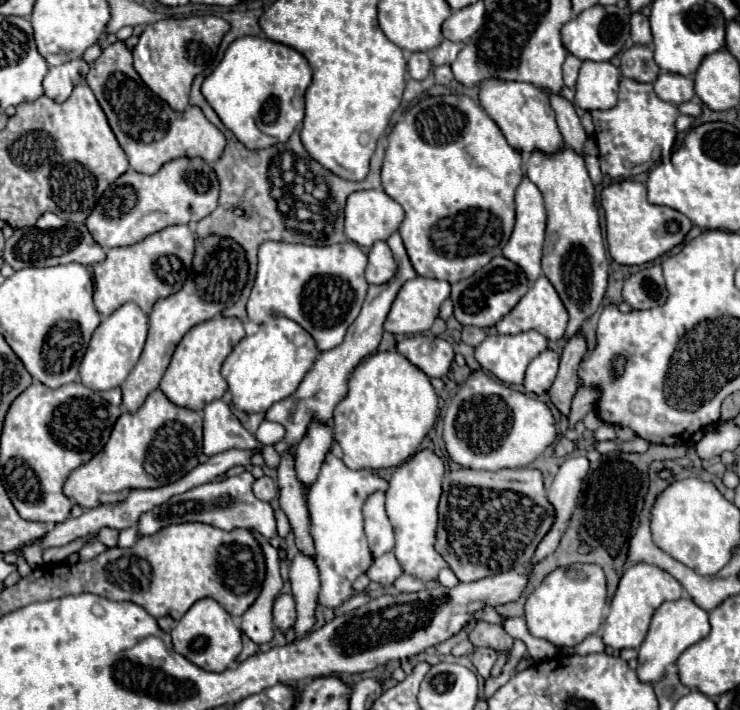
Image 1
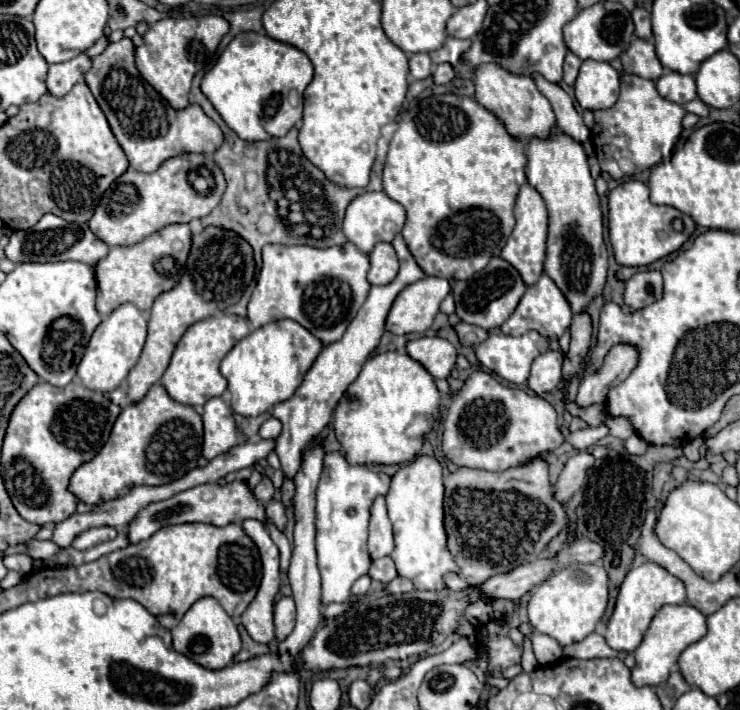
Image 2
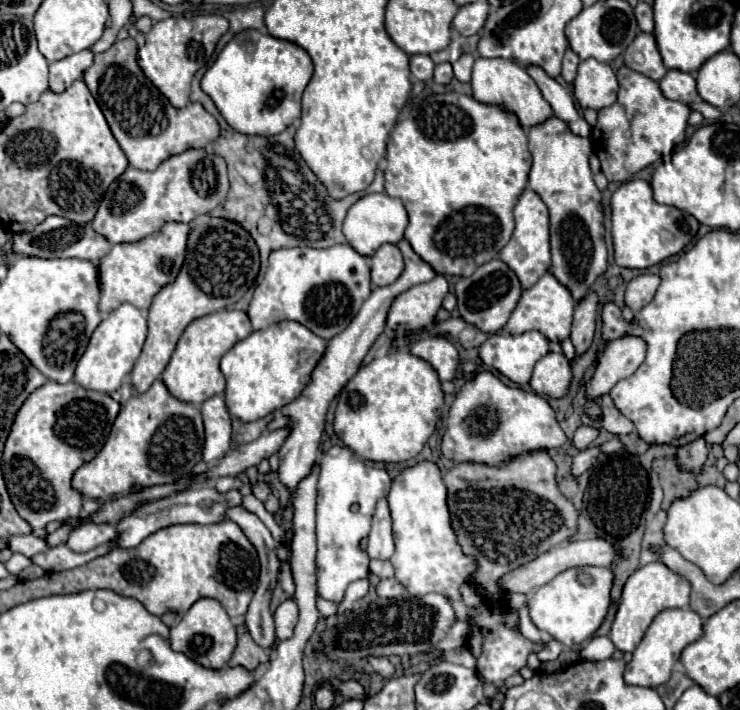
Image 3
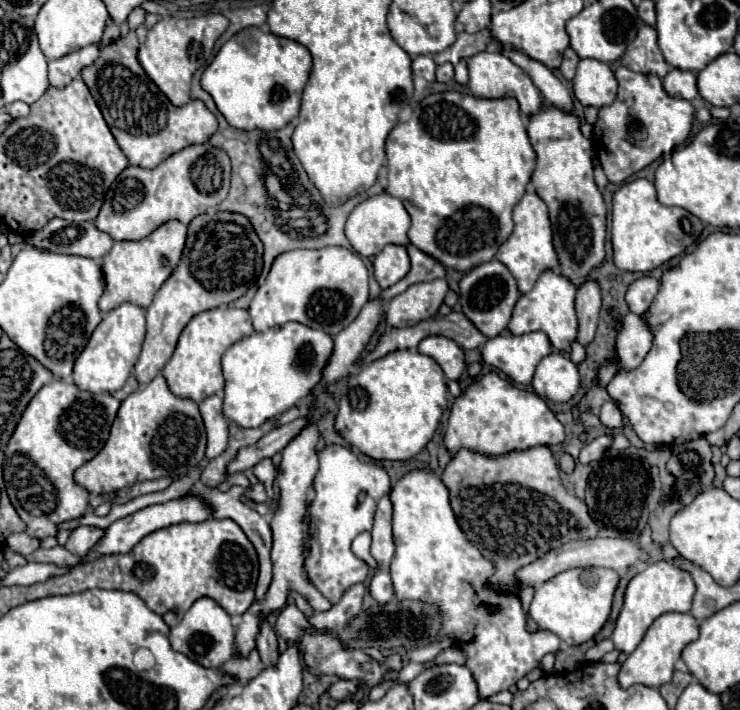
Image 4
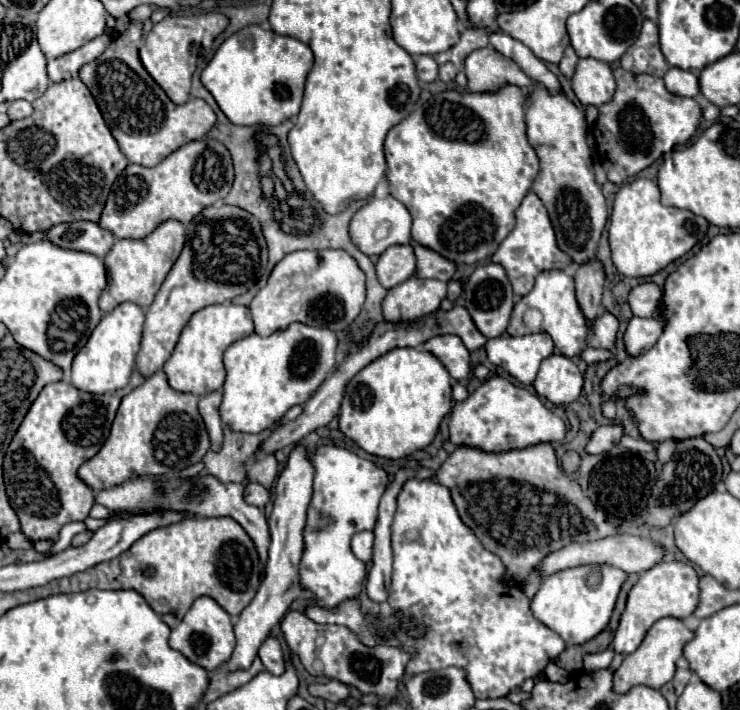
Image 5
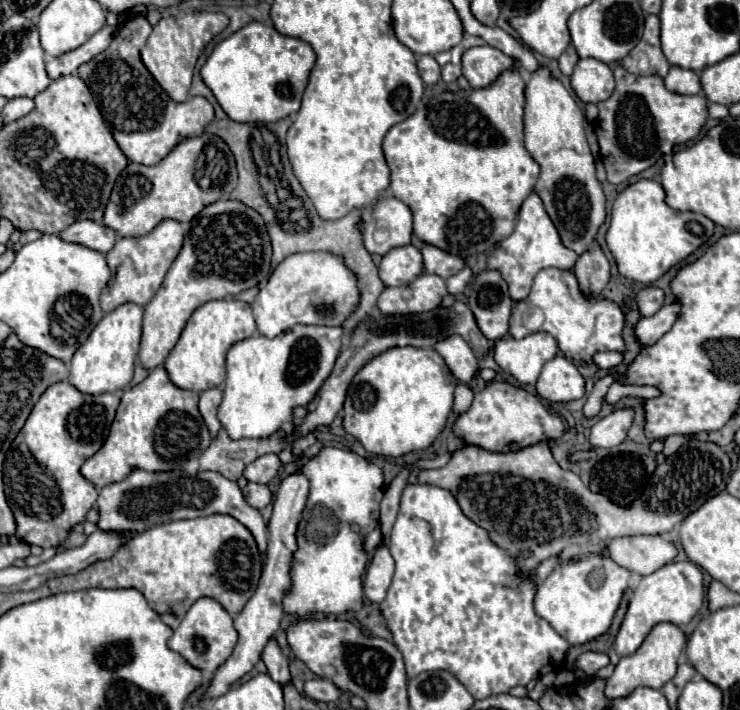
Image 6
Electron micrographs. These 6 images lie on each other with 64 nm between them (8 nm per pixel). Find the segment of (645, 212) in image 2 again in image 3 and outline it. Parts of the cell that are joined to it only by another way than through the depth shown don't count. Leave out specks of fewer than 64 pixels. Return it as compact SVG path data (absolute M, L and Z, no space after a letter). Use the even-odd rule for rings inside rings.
M632 180L620 184L612 194L612 240L614 240L614 260L622 268L650 268L662 260L678 254L696 236L700 222L674 206L664 206L654 202L652 188L646 180Z

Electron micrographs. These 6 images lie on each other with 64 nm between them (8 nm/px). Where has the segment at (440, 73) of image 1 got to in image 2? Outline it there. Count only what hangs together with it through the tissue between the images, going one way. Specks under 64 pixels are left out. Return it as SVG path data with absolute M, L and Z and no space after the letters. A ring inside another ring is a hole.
M438 64L434 68L432 78L434 78L434 84L448 84L454 78L454 70L450 64Z

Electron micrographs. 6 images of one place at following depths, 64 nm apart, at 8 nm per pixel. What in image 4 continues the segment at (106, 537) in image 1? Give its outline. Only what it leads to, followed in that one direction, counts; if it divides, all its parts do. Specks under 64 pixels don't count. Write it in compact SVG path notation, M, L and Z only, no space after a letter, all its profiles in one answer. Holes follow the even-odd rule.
M78 526L72 536L68 538L66 548L76 554L76 556L84 556L84 552L88 552L88 548L92 548L92 544L96 544L96 536L100 536L102 530L98 528L90 528L90 526Z

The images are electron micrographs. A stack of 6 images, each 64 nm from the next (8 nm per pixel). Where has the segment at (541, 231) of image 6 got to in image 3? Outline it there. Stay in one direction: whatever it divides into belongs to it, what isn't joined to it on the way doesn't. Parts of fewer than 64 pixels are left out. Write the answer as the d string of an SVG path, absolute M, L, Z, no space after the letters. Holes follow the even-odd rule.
M526 188L524 194L520 196L518 204L514 206L514 220L516 220L514 234L512 234L510 242L500 250L498 256L518 276L522 288L528 290L552 266L552 256L550 256L550 230L548 230L548 208L546 208L546 204L542 202L542 198L536 192L532 192L532 190Z

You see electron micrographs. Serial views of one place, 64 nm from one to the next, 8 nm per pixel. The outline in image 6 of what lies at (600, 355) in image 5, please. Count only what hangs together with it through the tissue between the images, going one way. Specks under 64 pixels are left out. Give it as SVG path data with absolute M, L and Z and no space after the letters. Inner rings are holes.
M614 351L597 352L593 356L593 362L600 369L610 370L621 364L623 358L624 357L621 352Z

